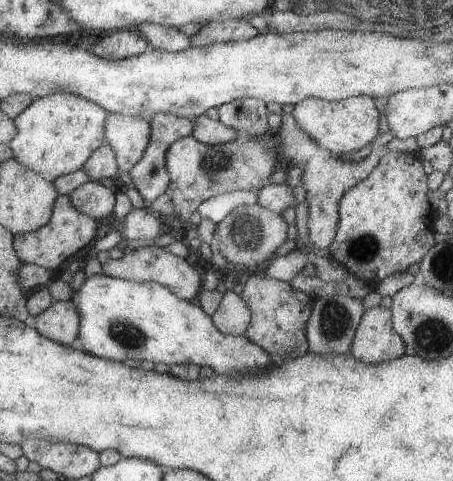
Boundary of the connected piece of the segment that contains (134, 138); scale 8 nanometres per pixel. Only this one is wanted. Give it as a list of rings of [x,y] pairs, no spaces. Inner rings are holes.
[[[107,112],[104,135],[105,143],[114,152],[117,168],[129,173],[132,166],[140,161],[147,146],[150,135],[149,120]]]

